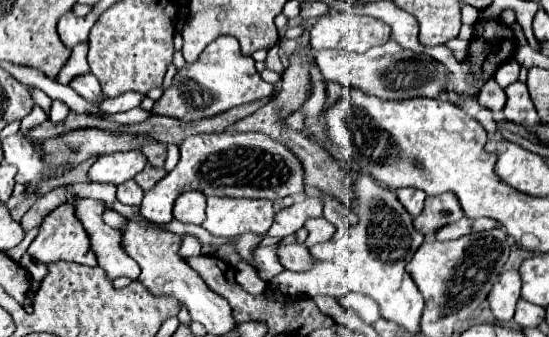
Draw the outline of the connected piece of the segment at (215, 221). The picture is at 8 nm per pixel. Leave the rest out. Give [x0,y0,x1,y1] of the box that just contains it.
[202,196,276,238]

